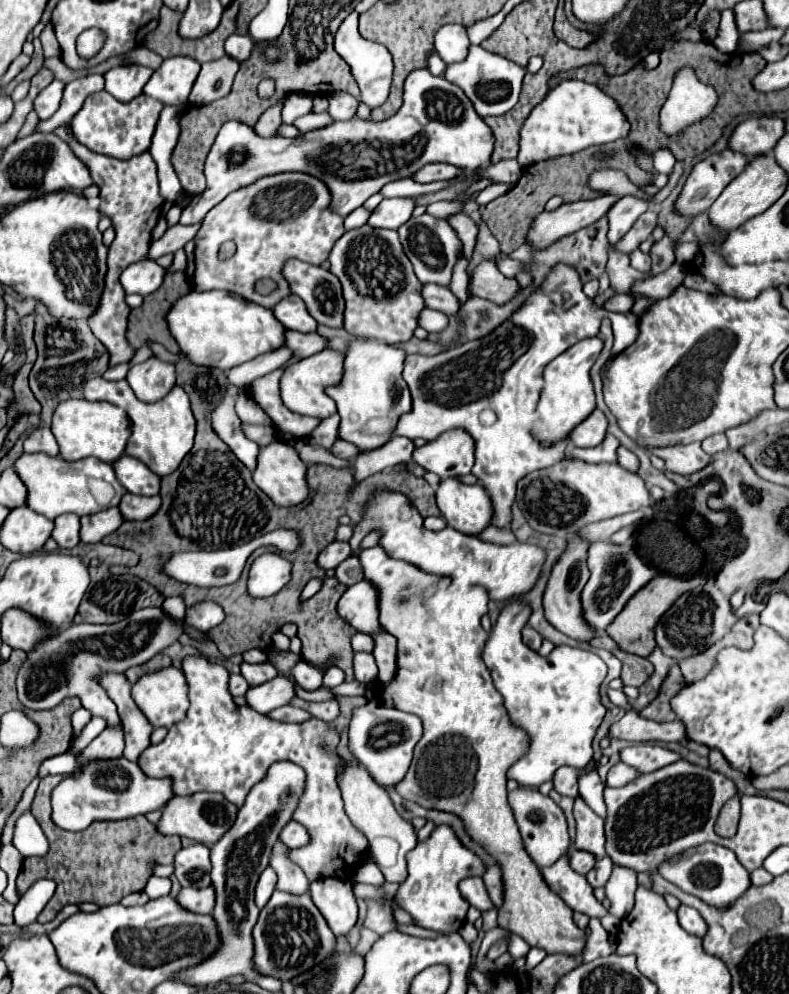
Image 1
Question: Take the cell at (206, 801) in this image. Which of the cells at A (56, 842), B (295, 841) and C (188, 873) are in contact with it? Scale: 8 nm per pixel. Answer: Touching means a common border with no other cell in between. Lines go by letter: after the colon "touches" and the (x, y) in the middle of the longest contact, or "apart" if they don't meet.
A: touches (169, 834)
B: apart
C: touches (200, 843)

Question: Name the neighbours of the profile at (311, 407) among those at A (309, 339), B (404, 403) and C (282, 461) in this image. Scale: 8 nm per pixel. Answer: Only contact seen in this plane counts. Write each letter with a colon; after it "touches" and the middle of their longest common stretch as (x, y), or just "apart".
A: touches (311, 355)
B: touches (336, 384)
C: apart

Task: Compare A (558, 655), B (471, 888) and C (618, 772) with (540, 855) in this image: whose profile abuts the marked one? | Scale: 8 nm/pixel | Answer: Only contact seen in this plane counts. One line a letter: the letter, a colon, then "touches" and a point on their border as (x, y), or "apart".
A: touches (528, 786)
B: apart
C: apart

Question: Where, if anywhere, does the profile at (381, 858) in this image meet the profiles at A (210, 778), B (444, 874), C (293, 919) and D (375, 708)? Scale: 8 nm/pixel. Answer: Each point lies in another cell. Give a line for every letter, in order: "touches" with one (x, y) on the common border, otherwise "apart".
A: touches (346, 813)
B: touches (406, 863)
C: apart
D: touches (368, 773)

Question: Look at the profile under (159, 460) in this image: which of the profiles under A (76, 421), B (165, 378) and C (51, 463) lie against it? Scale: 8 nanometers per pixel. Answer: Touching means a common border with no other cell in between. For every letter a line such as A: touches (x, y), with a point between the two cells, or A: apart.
A: touches (121, 408)
B: touches (141, 399)
C: apart

